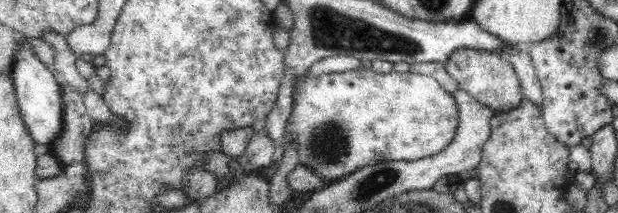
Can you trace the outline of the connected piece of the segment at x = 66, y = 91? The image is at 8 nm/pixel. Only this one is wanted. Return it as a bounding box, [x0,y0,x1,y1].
[48,83,95,169]

